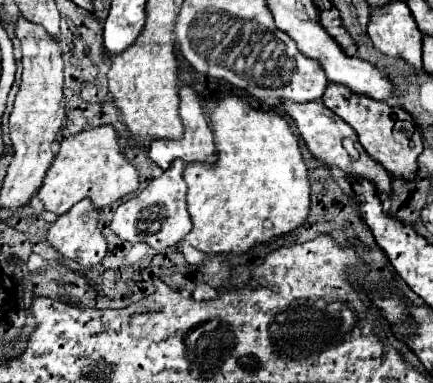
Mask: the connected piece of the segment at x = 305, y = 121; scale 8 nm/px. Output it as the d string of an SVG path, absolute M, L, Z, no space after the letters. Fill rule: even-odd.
M280 100L280 104L282 104L282 108L286 110L286 114L296 120L296 126L298 126L300 136L304 138L308 150L310 150L318 160L322 160L324 164L334 164L334 166L338 166L346 176L366 178L366 180L370 180L370 182L376 184L376 190L378 190L378 192L390 194L390 176L388 176L388 172L386 172L374 158L370 158L370 156L366 154L366 150L358 144L358 136L356 136L356 132L352 130L352 126L348 126L340 116L336 116L332 110L328 110L328 108L326 108L322 102L318 102L318 100L304 102L304 104L290 102L290 100ZM344 138L350 138L350 140L354 142L356 150L360 152L360 158L358 158L358 160L350 158L350 154L344 150L344 146L342 146L342 140L344 140Z

